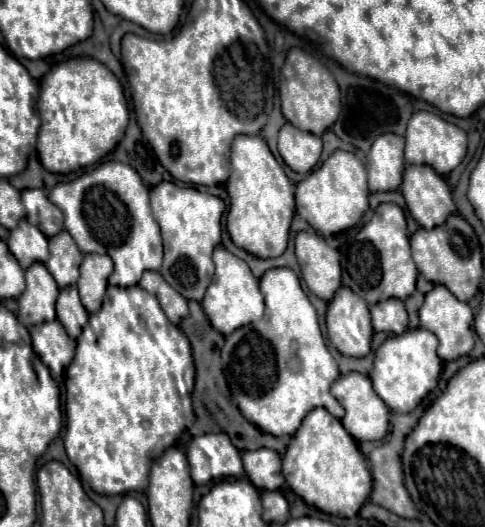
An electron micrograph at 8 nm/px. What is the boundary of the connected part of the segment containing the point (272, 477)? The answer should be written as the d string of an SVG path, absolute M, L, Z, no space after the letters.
M256 449L256 451L244 451L242 453L244 471L248 479L258 489L276 491L284 485L284 477L280 473L280 455L272 449Z

